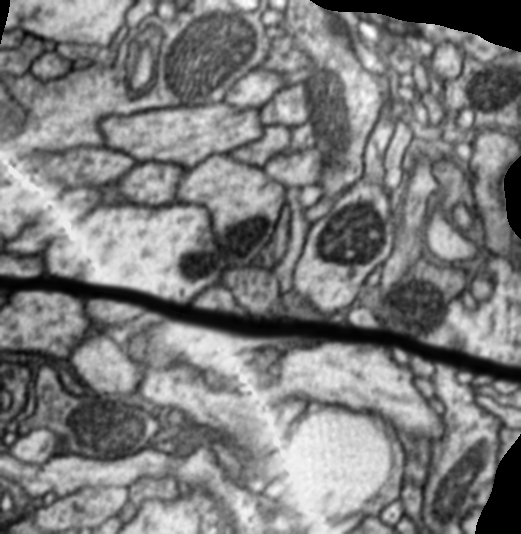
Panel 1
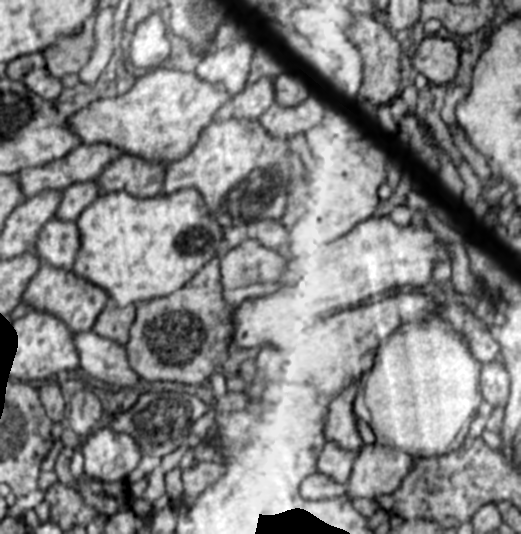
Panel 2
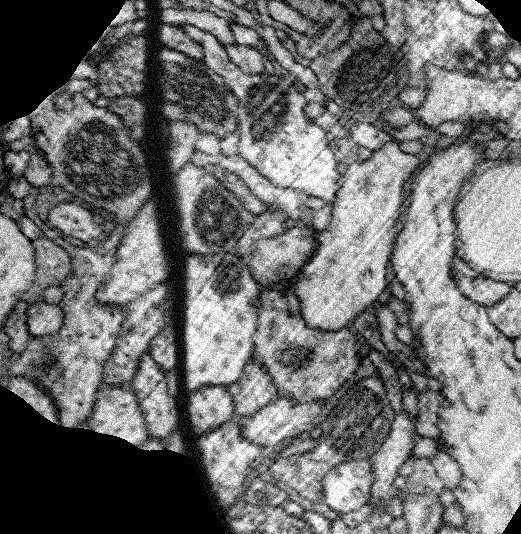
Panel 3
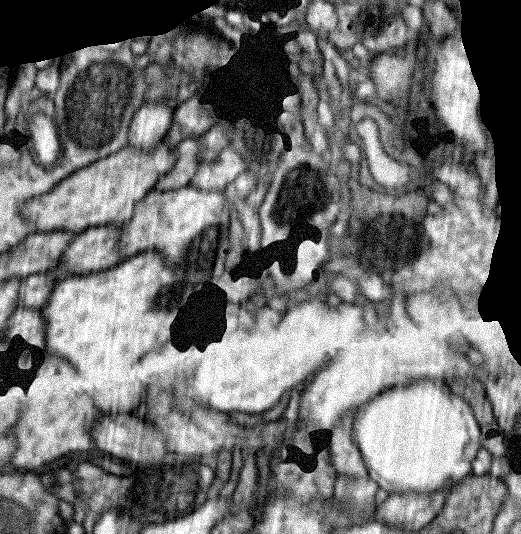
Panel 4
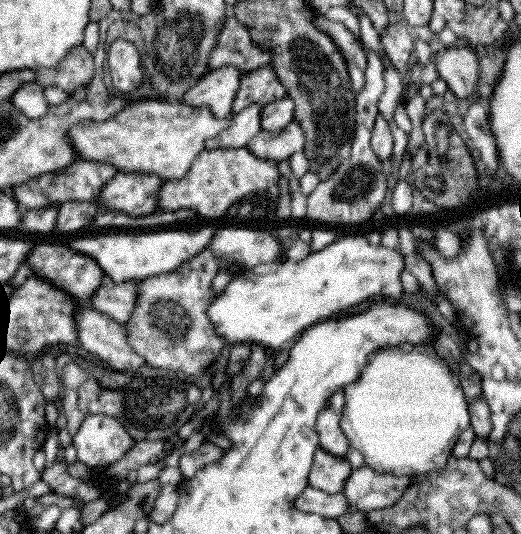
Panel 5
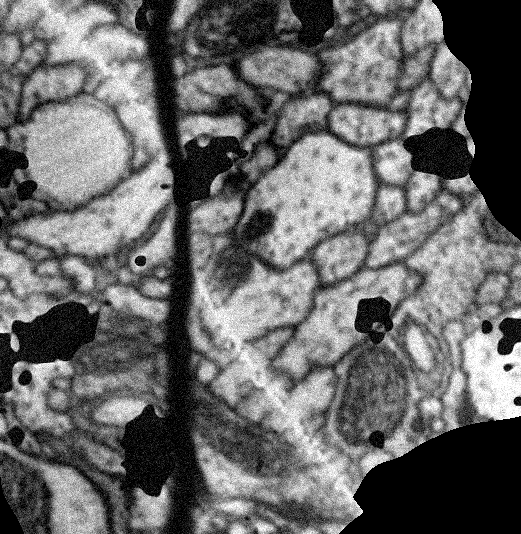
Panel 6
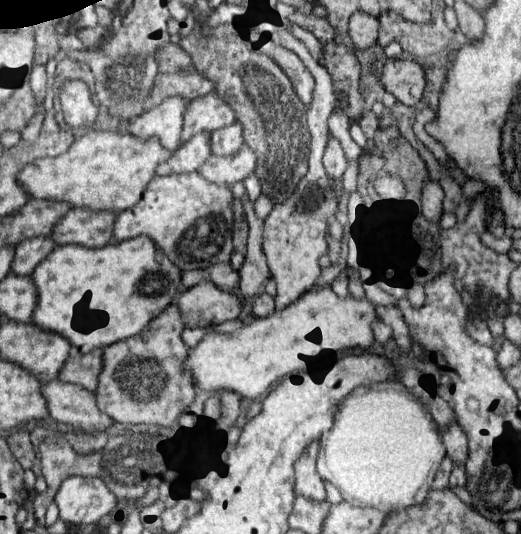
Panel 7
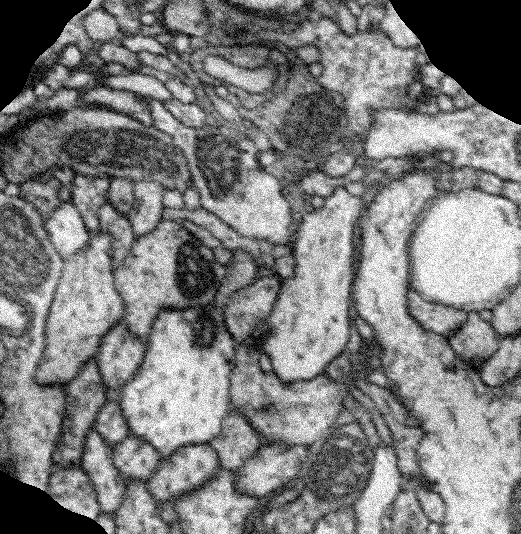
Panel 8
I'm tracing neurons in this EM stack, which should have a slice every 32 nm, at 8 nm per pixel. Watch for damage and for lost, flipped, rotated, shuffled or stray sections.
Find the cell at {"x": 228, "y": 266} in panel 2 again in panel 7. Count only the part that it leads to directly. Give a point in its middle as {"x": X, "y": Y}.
{"x": 201, "y": 306}

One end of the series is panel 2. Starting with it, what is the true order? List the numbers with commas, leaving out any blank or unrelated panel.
2, 7, 5, 3, 8, 4, 6, 1

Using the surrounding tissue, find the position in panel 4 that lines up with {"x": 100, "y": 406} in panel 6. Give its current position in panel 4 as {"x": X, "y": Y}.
{"x": 410, "y": 183}

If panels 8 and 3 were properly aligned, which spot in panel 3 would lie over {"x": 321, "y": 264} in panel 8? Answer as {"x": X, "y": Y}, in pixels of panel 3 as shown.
{"x": 362, "y": 218}

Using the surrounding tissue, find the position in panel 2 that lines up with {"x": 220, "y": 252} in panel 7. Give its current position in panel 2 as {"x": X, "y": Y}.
{"x": 273, "y": 206}

